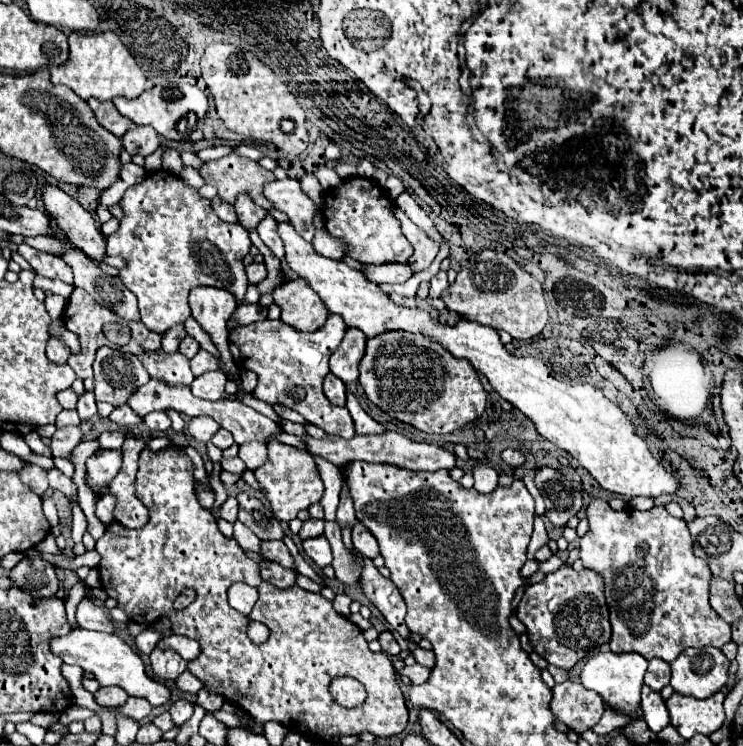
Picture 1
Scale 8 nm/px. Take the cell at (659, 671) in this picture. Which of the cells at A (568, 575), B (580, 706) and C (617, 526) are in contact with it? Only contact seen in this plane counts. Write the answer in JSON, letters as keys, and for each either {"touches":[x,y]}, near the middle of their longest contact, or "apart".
{"A":"apart","B":"apart","C":{"touches":[660,658]}}

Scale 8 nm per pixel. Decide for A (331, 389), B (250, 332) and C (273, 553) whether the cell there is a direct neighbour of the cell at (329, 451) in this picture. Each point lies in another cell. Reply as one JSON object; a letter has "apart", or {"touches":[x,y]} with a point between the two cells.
{"A":"apart","B":{"touches":[340,436]},"C":"apart"}

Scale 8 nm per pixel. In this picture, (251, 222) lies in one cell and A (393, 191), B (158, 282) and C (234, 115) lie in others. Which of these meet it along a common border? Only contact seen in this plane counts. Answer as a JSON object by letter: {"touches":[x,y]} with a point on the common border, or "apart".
{"A":"apart","B":{"touches":[243,226]},"C":"apart"}

